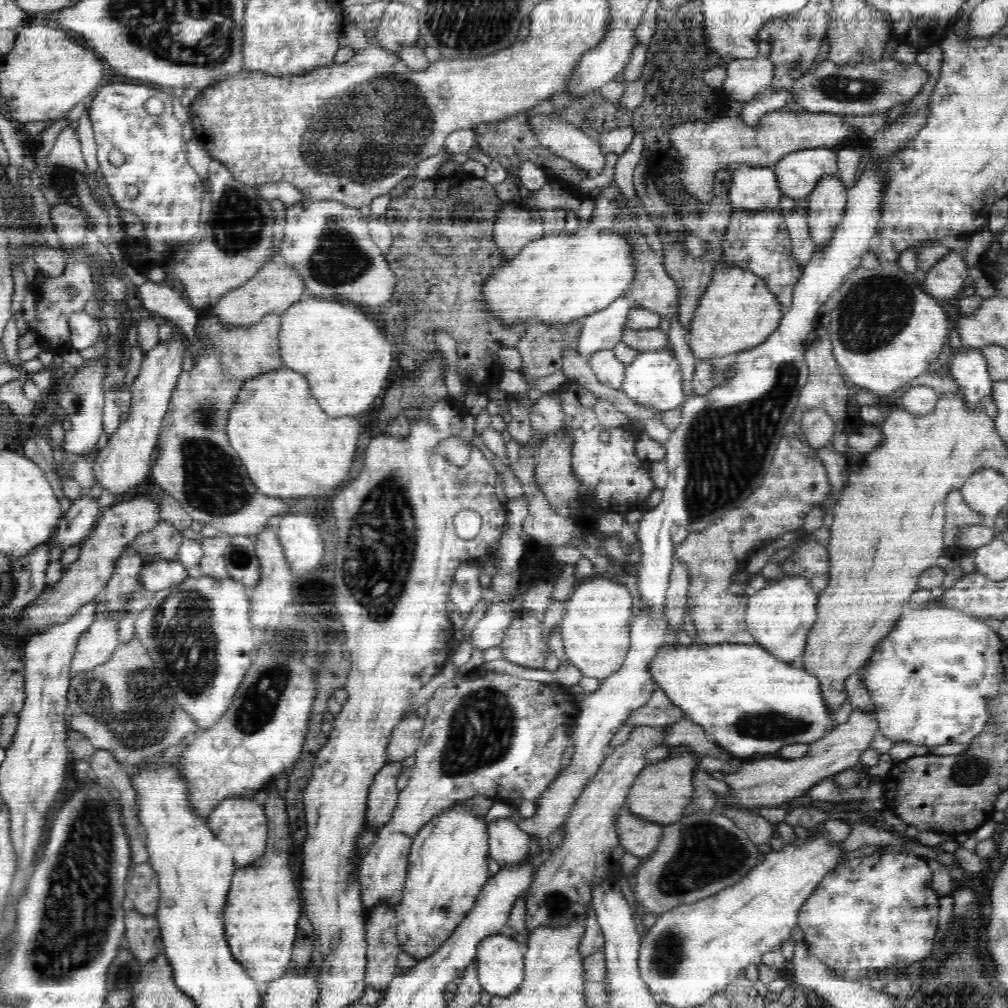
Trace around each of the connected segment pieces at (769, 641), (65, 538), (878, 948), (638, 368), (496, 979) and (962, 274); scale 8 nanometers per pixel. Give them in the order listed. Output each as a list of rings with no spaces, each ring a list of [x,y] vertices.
[[[784,576],[774,584],[767,584],[765,588],[750,591],[745,616],[746,629],[756,639],[757,644],[770,655],[788,663],[796,661],[798,657],[803,657],[807,638],[816,623],[818,596],[819,594],[810,587],[810,583],[800,576]]]
[[[86,489],[79,499],[70,500],[70,508],[58,522],[58,532],[54,536],[58,546],[63,551],[70,546],[82,544],[94,530],[95,524],[101,515],[98,498],[88,495]]]
[[[872,853],[868,856],[858,857],[853,861],[845,861],[839,863],[828,875],[826,875],[816,887],[816,890],[808,897],[808,900],[802,905],[797,918],[797,926],[803,930],[805,935],[804,942],[808,945],[808,952],[812,958],[829,966],[833,973],[847,979],[858,981],[864,978],[867,973],[874,971],[887,970],[893,968],[899,970],[912,962],[926,958],[932,952],[934,946],[936,932],[938,932],[938,912],[939,900],[938,893],[931,887],[932,870],[928,866],[926,860],[922,860],[917,856],[902,853]]]
[[[648,350],[626,360],[621,390],[640,406],[666,412],[684,402],[680,363],[668,350]]]
[[[496,933],[487,936],[477,946],[475,961],[478,965],[478,978],[483,990],[496,996],[512,994],[524,980],[524,953],[527,943],[518,943],[511,937]]]
[[[951,251],[926,272],[922,287],[930,296],[946,300],[956,296],[967,276],[968,266],[964,256]]]

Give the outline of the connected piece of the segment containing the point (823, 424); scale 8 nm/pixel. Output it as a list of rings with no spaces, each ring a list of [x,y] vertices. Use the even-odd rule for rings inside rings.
[[[816,407],[807,410],[802,415],[799,426],[810,447],[819,449],[831,446],[832,436],[834,436],[834,421],[824,409]]]

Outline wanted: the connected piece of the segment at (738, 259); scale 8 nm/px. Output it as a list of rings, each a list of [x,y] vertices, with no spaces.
[[[734,209],[722,242],[722,251],[725,263],[730,267],[753,272],[765,280],[784,310],[789,308],[793,287],[799,281],[803,269],[792,257],[789,230],[780,210]]]

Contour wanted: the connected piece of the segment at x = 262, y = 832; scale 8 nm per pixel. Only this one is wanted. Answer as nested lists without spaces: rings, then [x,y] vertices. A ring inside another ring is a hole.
[[[230,796],[230,800],[226,798],[214,808],[214,812],[208,818],[208,826],[218,840],[231,847],[236,868],[245,868],[266,852],[269,830],[263,803],[256,804],[252,800],[244,800],[242,796]]]

